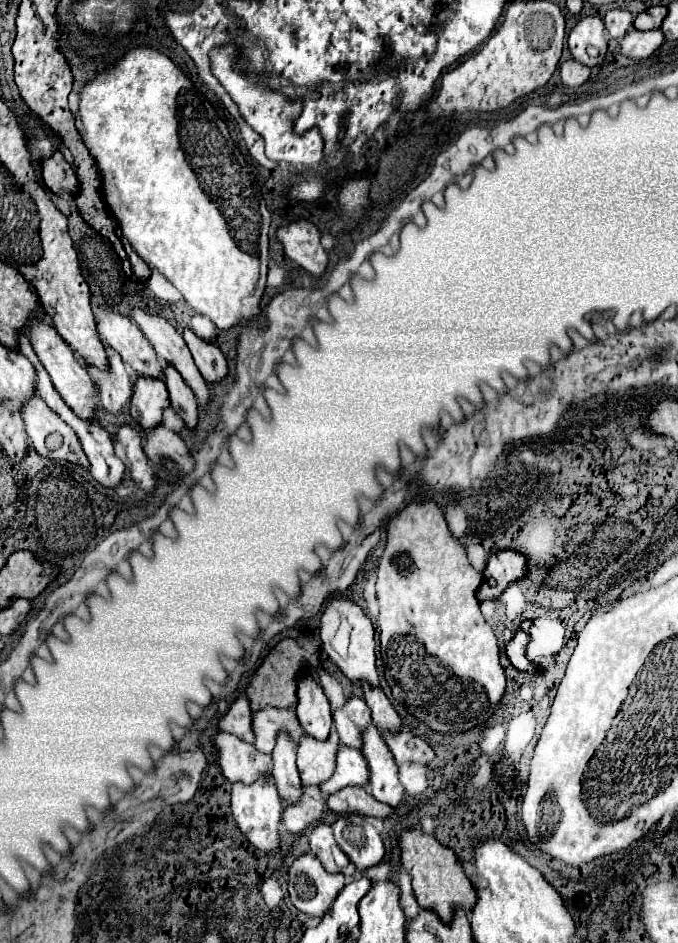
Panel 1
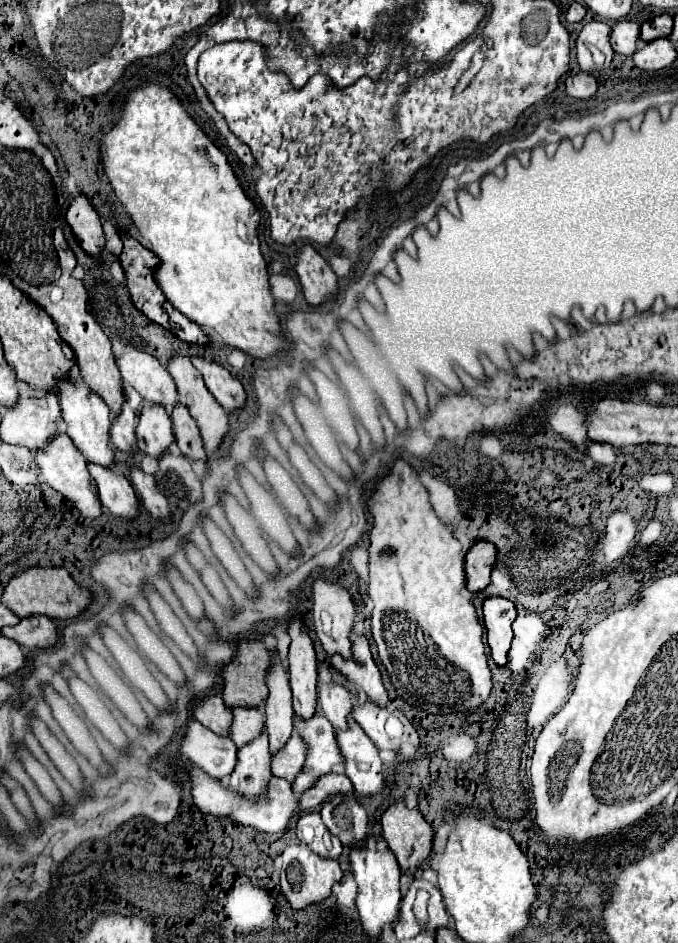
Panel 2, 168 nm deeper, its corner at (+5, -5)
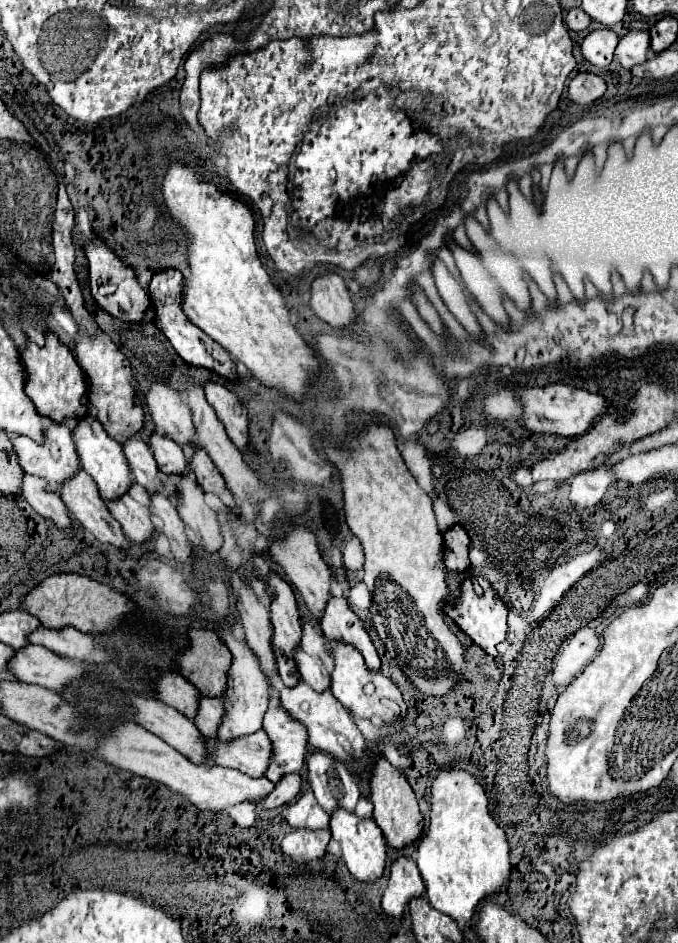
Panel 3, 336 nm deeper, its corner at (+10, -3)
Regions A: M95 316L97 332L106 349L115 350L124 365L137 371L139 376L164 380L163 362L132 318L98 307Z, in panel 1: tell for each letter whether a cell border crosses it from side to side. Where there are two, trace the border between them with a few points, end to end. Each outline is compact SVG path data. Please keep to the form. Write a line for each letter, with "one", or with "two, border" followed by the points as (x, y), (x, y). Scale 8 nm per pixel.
A: one

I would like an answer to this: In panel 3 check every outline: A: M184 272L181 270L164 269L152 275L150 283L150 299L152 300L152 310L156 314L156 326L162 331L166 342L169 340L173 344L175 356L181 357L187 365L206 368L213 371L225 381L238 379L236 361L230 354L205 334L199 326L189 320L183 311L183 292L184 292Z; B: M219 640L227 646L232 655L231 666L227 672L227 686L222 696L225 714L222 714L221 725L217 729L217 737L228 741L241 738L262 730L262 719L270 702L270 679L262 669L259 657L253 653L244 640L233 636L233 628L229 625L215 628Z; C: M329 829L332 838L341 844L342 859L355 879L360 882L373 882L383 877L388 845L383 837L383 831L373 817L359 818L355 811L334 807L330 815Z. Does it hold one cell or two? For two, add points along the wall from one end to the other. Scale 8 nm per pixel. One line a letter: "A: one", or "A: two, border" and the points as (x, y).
A: one
B: one
C: one

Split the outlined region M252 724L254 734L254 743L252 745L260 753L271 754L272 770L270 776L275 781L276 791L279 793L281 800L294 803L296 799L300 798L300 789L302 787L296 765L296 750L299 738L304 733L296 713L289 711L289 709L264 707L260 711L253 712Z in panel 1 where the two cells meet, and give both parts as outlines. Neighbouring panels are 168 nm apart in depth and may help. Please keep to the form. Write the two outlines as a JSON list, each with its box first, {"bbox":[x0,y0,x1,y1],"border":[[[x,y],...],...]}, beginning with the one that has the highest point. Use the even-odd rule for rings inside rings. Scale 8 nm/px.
[{"bbox":[252,707,304,753],"border":[[[264,707],[260,711],[253,712],[252,724],[254,734],[252,745],[260,753],[273,752],[279,731],[286,731],[296,744],[304,733],[296,713],[289,709]]]},{"bbox":[270,731,302,803],"border":[[[279,731],[275,748],[270,753],[272,757],[272,770],[270,776],[275,781],[276,791],[281,800],[294,803],[300,798],[302,787],[299,770],[296,765],[297,744],[286,731]]]}]

